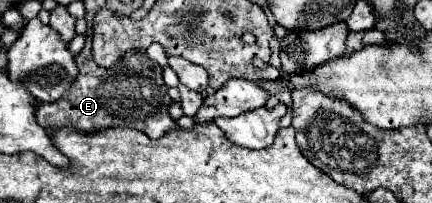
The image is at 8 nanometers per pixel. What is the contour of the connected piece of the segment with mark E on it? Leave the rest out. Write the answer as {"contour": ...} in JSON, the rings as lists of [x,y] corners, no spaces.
{"contour":[[[85,33],[85,47],[75,57],[79,75],[67,95],[55,103],[35,101],[35,119],[43,129],[55,127],[77,127],[79,131],[99,131],[107,127],[133,127],[143,131],[151,139],[159,139],[167,131],[175,129],[175,121],[169,117],[167,107],[171,97],[167,95],[167,85],[161,75],[161,65],[151,61],[145,53],[127,55],[117,67],[103,69],[95,65],[91,57],[91,33]]]}

